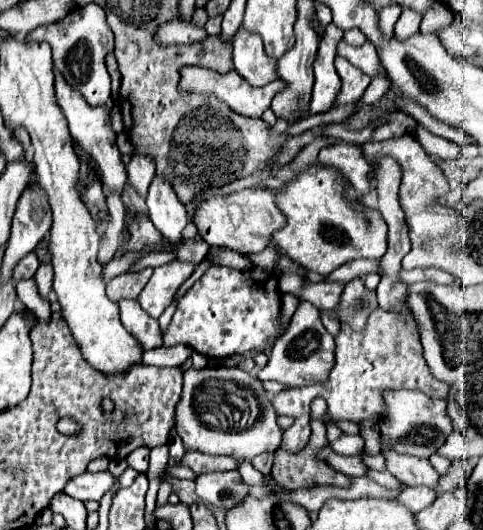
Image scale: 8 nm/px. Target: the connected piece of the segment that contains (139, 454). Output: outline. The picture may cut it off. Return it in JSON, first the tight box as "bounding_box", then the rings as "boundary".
{"bounding_box":[125,446,149,472],"boundary":[[[141,446],[141,448],[133,450],[125,460],[127,460],[127,464],[129,464],[133,470],[137,470],[137,472],[147,472],[147,466],[149,466],[149,448]]]}

